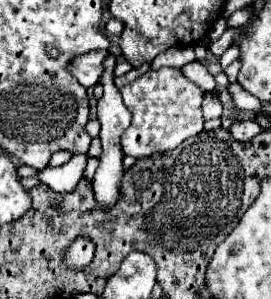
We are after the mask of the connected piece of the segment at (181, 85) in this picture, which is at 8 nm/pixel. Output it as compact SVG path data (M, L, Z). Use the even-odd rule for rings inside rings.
M161 67L149 69L145 75L135 79L133 83L119 89L125 107L131 111L131 125L123 133L121 147L125 155L135 159L149 157L153 153L165 153L181 145L185 139L203 131L203 115L201 101L203 89L183 77L179 69Z

